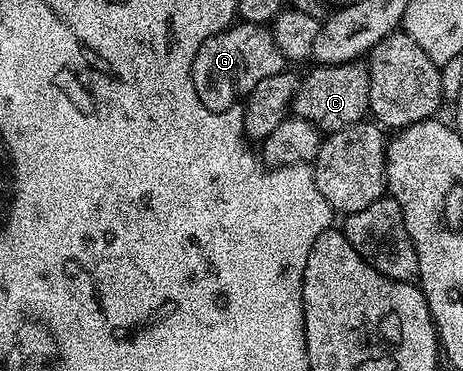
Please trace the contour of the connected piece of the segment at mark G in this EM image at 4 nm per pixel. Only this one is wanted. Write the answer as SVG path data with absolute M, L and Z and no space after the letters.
M247 21L231 24L230 28L208 39L200 47L196 59L192 63L192 83L196 87L196 95L204 107L208 107L213 113L224 113L235 108L234 105L245 98L260 83L260 79L268 79L268 75L276 75L283 72L284 58L282 52L276 47L276 39L273 32L265 25L253 25Z

